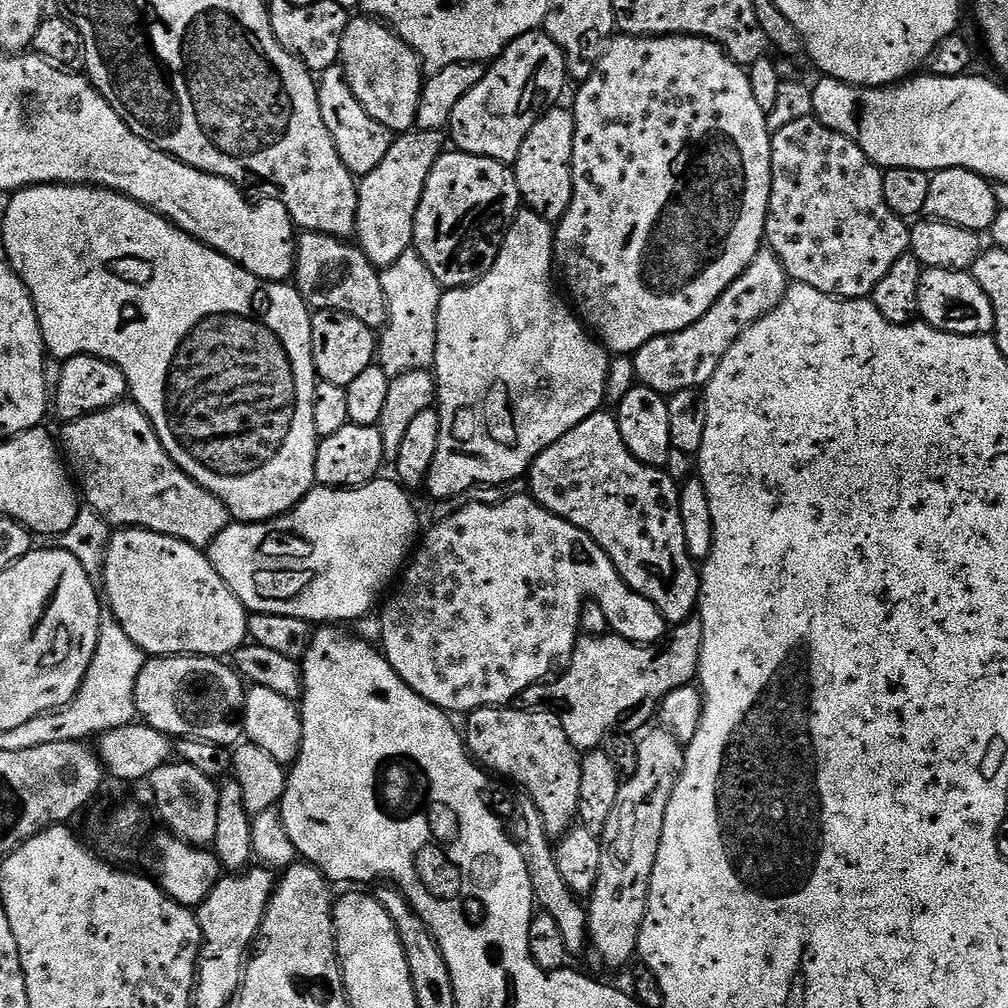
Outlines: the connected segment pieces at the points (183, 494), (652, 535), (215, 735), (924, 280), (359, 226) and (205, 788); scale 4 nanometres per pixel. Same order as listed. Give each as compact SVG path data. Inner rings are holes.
M135 402L115 404L89 416L69 420L63 427L64 433L59 433L58 440L62 445L67 467L87 507L92 508L108 524L117 529L145 528L204 550L230 523L228 507L214 494L210 494L210 490L198 486L198 482L188 477L170 458L170 454L166 454L154 426Z
M601 410L590 418L586 418L586 422L578 422L578 426L574 426L574 430L570 430L565 436L558 438L558 442L554 442L554 446L542 450L542 454L538 454L532 461L532 467L526 473L527 480L529 488L527 491L532 499L538 501L543 508L550 510L558 518L562 518L566 522L578 526L578 530L590 534L590 538L594 538L594 542L598 542L598 546L602 546L602 550L606 550L610 562L614 562L614 566L623 580L638 594L642 594L642 598L654 602L654 606L658 606L662 618L669 626L693 619L700 602L700 574L697 561L693 560L691 554L686 550L686 533L682 531L682 514L678 510L680 489L677 481L671 480L664 468L646 466L642 462L638 462L638 458L634 458L634 454L630 454L626 442L622 442L622 430L618 430L618 422L611 411Z
M158 656L145 659L134 690L136 715L170 738L193 736L225 746L241 743L244 736L245 681L231 663L211 656Z
M925 268L918 282L918 316L932 328L963 336L987 336L996 326L994 306L968 270Z
M419 130L397 135L381 165L359 181L355 239L373 268L388 268L413 247L418 202L422 202L422 190L426 190L426 178L430 178L434 162L438 162L441 152L445 151L446 140L444 144L443 139L441 133Z
M169 762L158 766L158 770L148 776L146 784L152 787L152 800L173 835L200 850L212 845L214 833L218 831L217 781L189 764Z

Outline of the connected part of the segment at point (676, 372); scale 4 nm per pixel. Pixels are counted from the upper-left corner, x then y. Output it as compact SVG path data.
M761 247L750 266L742 270L740 277L718 297L710 310L706 310L706 314L702 314L702 318L698 318L698 322L686 326L686 330L650 338L646 346L635 352L632 361L636 367L637 381L665 398L678 390L699 389L708 384L710 378L714 378L714 370L718 370L718 362L726 358L726 350L734 346L737 338L751 324L779 306L789 283L782 262L773 254L771 248Z

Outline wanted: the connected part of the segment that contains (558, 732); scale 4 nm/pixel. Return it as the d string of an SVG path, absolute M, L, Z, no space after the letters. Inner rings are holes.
M497 706L467 713L466 720L466 747L472 759L489 773L505 776L528 791L527 799L538 806L549 838L566 835L580 815L582 756L566 738L559 716L549 711L529 712L519 706Z

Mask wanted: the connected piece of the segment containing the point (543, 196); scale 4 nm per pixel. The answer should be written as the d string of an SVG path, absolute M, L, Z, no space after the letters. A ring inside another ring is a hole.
M553 106L534 122L514 165L516 181L523 207L549 222L559 222L570 210L570 198L574 194L572 155L574 154L574 130L576 123L571 111L564 106Z

